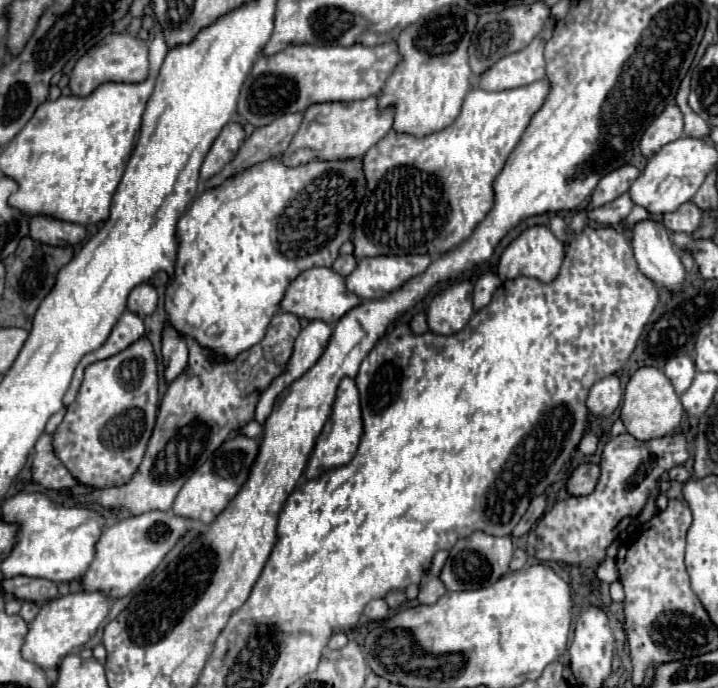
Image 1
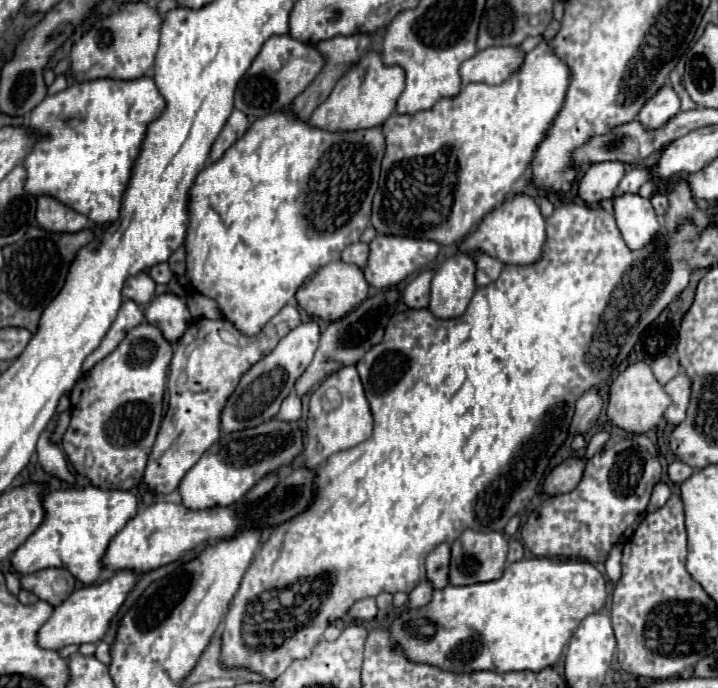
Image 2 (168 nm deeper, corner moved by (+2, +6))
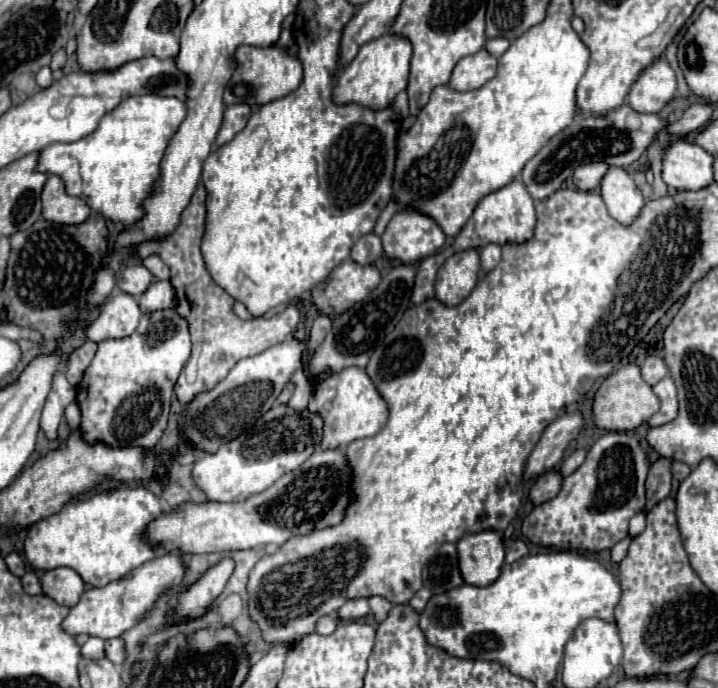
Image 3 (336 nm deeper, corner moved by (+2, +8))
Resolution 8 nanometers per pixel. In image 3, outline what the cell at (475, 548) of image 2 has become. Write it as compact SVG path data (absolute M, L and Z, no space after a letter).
M495 530L467 534L457 542L459 570L473 586L489 586L501 572L505 560L503 540Z

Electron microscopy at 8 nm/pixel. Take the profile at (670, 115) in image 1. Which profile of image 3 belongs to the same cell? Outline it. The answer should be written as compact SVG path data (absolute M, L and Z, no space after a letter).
M655 58L633 82L627 100L629 106L637 112L659 112L675 94L675 72L667 60Z

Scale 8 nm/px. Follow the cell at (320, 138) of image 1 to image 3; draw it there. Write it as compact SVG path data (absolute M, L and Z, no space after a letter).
M385 34L363 44L357 56L343 66L335 86L335 102L357 102L367 108L385 108L395 100L395 96L407 88L409 78L409 62L411 62L411 42L399 34Z

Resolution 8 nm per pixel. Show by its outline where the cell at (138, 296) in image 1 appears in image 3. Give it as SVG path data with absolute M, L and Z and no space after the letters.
M129 264L129 266L125 266L117 286L121 292L139 296L139 294L143 294L143 290L147 290L147 286L151 282L153 282L153 274L143 264Z

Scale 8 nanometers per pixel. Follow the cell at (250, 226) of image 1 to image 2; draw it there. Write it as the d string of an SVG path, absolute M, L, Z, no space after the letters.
M275 112L271 116L265 116L263 120L257 120L243 138L235 142L235 148L231 152L225 152L225 156L213 164L209 164L195 180L193 188L189 190L189 228L185 238L185 252L187 252L187 280L189 284L199 290L199 294L217 300L217 306L221 310L221 318L231 322L241 334L255 336L259 330L289 302L293 300L297 288L323 264L329 264L333 260L339 260L341 250L353 242L359 242L361 232L369 224L371 216L371 200L377 190L379 180L379 168L383 158L383 134L381 128L369 128L359 132L345 132L345 134L331 134L323 130L313 130L305 122L299 122L285 112Z

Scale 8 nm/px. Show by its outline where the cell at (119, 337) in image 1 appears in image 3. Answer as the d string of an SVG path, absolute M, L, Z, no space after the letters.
M115 292L103 306L99 318L87 330L87 338L101 342L107 338L125 338L137 330L141 310L137 298L125 292Z

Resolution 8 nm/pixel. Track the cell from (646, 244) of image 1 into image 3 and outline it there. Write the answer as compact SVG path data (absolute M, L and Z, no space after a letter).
M611 166L601 178L601 196L609 214L627 226L639 214L645 198L625 168Z

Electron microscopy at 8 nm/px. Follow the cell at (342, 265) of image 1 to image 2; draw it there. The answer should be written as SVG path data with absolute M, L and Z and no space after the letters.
M363 242L357 244L349 244L343 252L341 252L341 260L347 264L355 264L355 266L365 266L369 256L369 246Z

